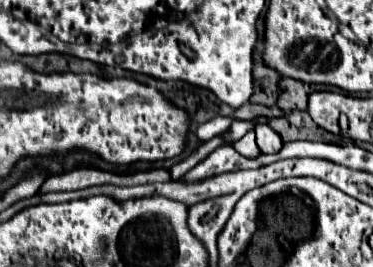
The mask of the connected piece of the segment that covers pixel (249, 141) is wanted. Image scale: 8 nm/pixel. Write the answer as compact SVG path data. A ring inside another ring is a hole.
M253 131L245 133L239 141L233 143L233 147L235 147L235 151L239 151L243 157L249 157L249 159L255 159L255 157L261 155L261 149L259 149L259 145L255 141L255 133Z

